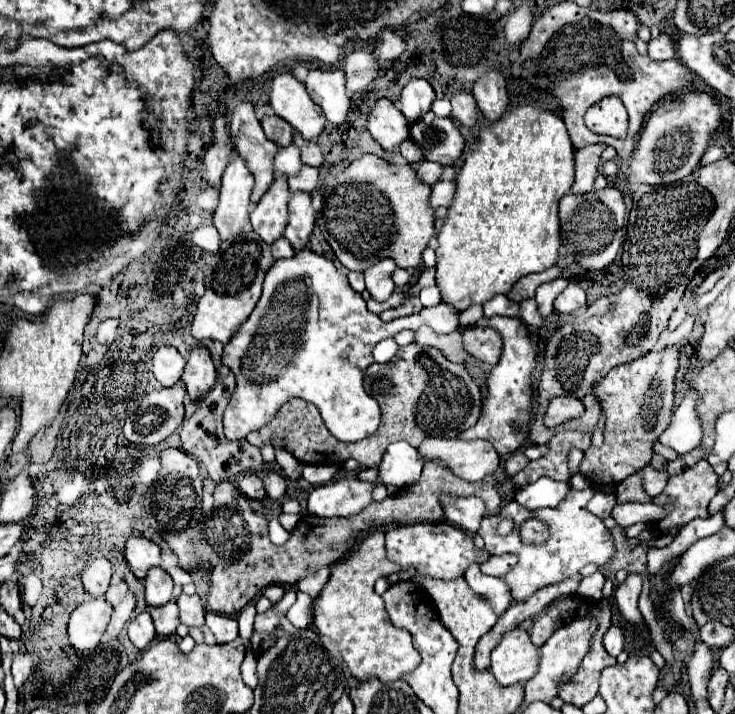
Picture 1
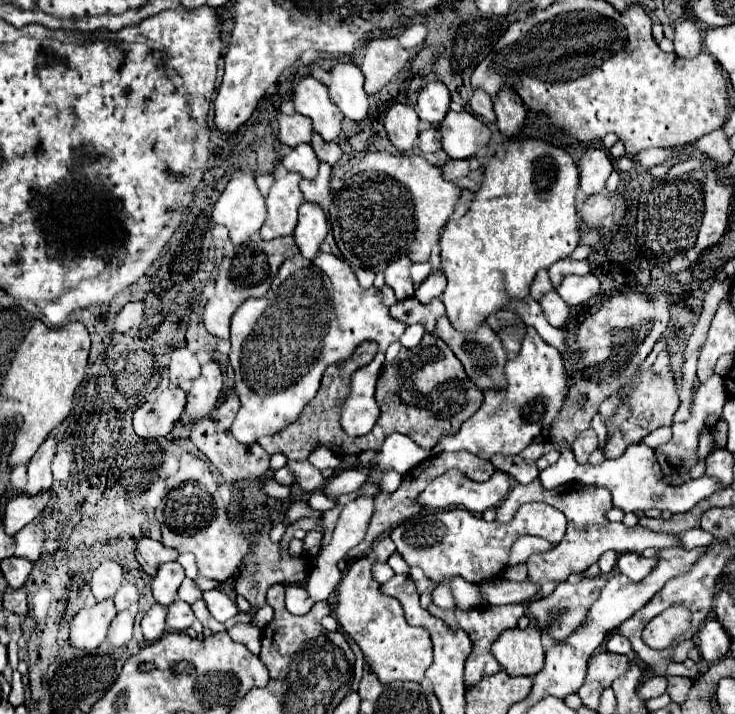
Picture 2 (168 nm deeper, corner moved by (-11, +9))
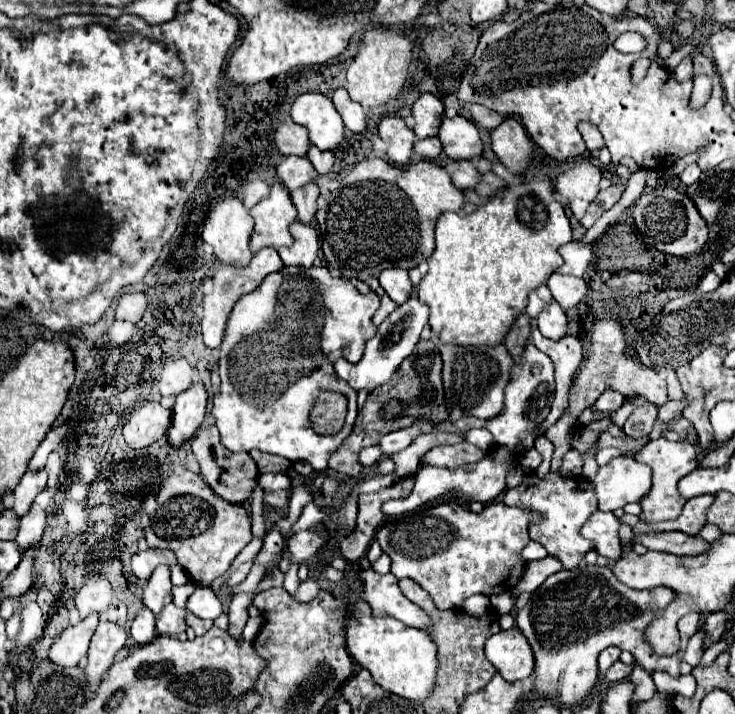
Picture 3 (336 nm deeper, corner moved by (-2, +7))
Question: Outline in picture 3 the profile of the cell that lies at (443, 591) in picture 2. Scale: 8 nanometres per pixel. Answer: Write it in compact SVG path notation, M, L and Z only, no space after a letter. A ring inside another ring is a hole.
M453 500L453 502L419 508L413 514L385 522L377 530L377 540L381 544L381 550L391 558L391 572L397 576L397 580L401 578L415 580L433 596L433 602L439 610L449 610L449 608L461 608L463 600L473 594L491 596L515 588L527 564L521 558L521 550L529 542L529 532L527 532L529 520L531 514L527 510L511 508L505 506L503 502L491 502L485 506L483 512L475 514L467 506Z

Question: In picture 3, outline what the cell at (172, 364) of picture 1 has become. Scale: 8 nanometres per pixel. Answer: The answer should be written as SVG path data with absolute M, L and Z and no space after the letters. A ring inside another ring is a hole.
M185 358L173 360L161 372L159 390L163 396L177 396L191 386L193 382L191 378L193 378L193 368L189 366L189 362Z

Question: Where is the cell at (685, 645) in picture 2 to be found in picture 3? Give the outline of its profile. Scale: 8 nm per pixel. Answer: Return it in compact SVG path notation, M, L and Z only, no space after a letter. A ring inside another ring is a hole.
M697 630L693 634L693 638L689 640L689 646L687 646L687 652L683 654L683 660L689 662L691 666L697 666L701 656L703 656L703 640L705 640L705 634L703 630Z

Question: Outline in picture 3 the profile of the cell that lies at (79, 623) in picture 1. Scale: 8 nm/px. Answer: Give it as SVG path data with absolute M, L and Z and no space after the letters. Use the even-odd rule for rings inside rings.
M91 614L85 620L81 620L77 626L69 626L67 630L63 630L63 634L49 650L49 660L65 668L77 666L89 650L89 642L97 628L97 620L99 616Z

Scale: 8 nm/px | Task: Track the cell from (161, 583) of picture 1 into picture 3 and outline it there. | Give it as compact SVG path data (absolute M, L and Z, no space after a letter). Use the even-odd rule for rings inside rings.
M157 566L151 574L147 586L143 588L143 604L153 612L159 614L163 606L171 602L171 580L169 580L169 568Z

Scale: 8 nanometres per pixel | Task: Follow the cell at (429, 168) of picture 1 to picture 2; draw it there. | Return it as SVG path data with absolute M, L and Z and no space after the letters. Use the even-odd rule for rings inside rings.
M448 160L440 168L442 168L442 176L446 180L458 180L460 176L466 176L470 172L468 170L468 160Z

